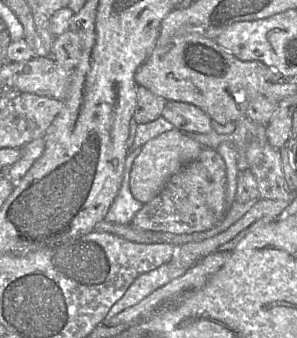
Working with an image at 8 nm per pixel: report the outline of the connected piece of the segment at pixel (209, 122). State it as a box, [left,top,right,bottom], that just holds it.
[161,101,213,134]

